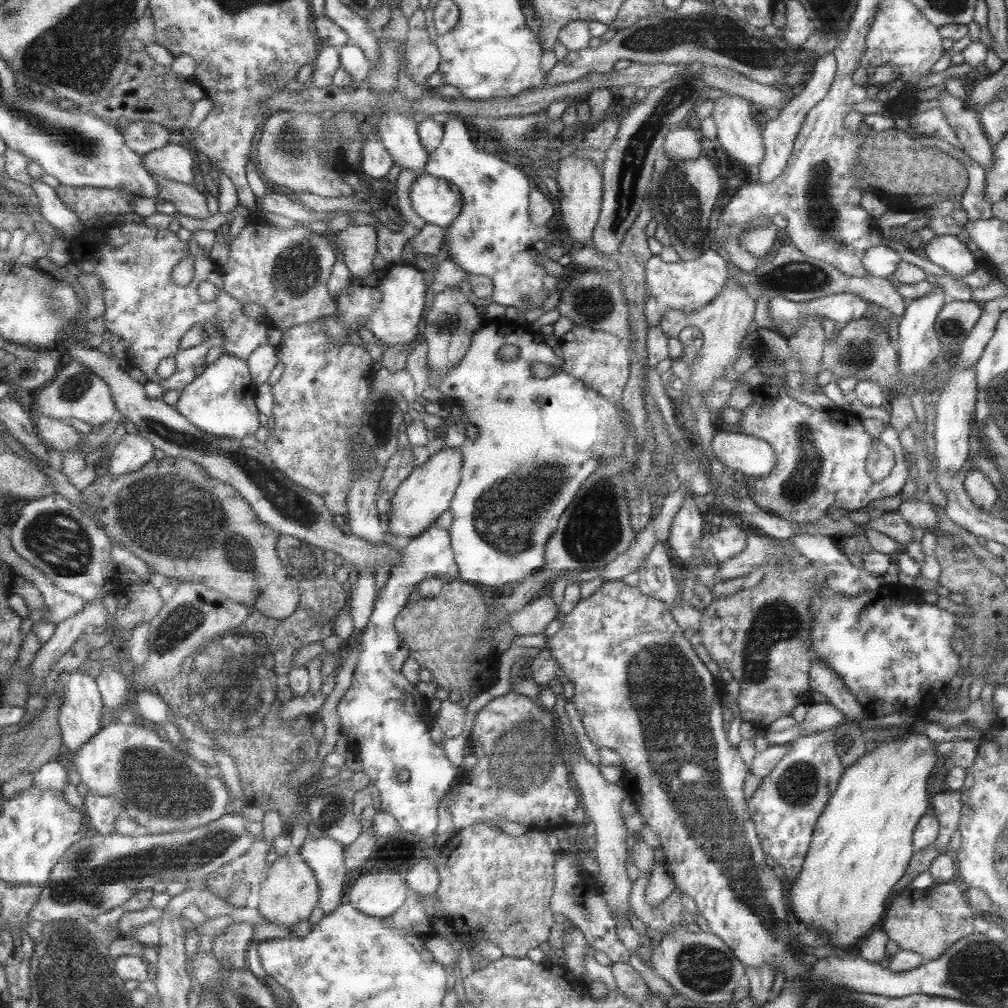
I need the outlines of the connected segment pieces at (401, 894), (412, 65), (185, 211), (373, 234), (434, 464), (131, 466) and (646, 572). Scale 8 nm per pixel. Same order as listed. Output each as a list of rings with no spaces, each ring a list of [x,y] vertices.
[[[373,872],[369,876],[356,879],[346,901],[365,914],[389,918],[405,904],[410,893],[404,872]]]
[[[419,10],[408,20],[410,31],[406,40],[407,72],[421,86],[428,87],[431,74],[440,67],[440,52],[426,25],[426,11]]]
[[[160,176],[154,177],[159,181],[159,199],[173,203],[181,215],[197,220],[205,220],[211,216],[211,212],[207,208],[206,194],[199,192],[191,185],[173,182]]]
[[[354,226],[332,237],[354,277],[375,274],[375,254],[379,254],[379,231],[372,226]]]
[[[443,448],[433,454],[429,462],[416,467],[409,478],[401,484],[395,496],[391,498],[388,510],[388,532],[396,537],[399,549],[408,545],[408,541],[417,538],[430,526],[435,525],[435,520],[450,510],[453,498],[462,482],[463,453],[458,448]]]
[[[126,433],[116,445],[109,447],[110,470],[115,477],[134,473],[153,461],[156,446],[148,438]]]
[[[657,541],[651,547],[651,550],[645,556],[644,561],[637,567],[636,573],[638,574],[638,583],[636,587],[645,595],[651,598],[656,598],[664,602],[667,610],[670,612],[670,605],[675,600],[676,593],[676,579],[673,579],[671,573],[674,571],[671,565],[671,558],[668,550],[664,547],[664,542]]]

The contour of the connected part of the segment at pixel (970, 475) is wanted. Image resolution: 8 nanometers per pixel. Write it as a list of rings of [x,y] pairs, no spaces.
[[[969,470],[962,478],[962,486],[967,498],[975,503],[983,512],[995,512],[994,504],[998,499],[998,492],[987,477],[978,470]]]

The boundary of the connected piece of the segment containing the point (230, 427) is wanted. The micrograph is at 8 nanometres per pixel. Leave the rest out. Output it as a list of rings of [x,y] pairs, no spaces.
[[[225,353],[182,390],[176,409],[207,434],[242,440],[246,436],[255,436],[255,432],[261,428],[255,396],[257,384],[247,360]]]

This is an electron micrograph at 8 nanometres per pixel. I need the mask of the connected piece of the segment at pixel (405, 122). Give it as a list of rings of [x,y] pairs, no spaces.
[[[396,112],[386,113],[379,125],[379,134],[394,162],[403,170],[413,172],[414,179],[425,175],[430,152],[419,136],[419,120]]]

